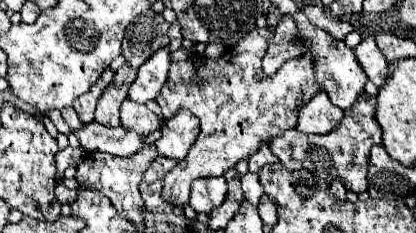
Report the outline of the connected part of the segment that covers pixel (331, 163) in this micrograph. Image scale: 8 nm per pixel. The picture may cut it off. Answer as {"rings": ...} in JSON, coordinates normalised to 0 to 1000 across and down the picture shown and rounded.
{"rings":[[[868,399],[863,433],[825,485],[820,528],[805,562],[786,579],[733,579],[714,554],[695,554],[671,588],[656,588],[642,622],[671,674],[690,725],[738,725],[781,760],[786,777],[820,768],[825,794],[849,828],[882,820],[882,725],[887,725],[887,648],[897,622],[916,622],[916,554],[901,511],[906,425],[887,399]]]}

